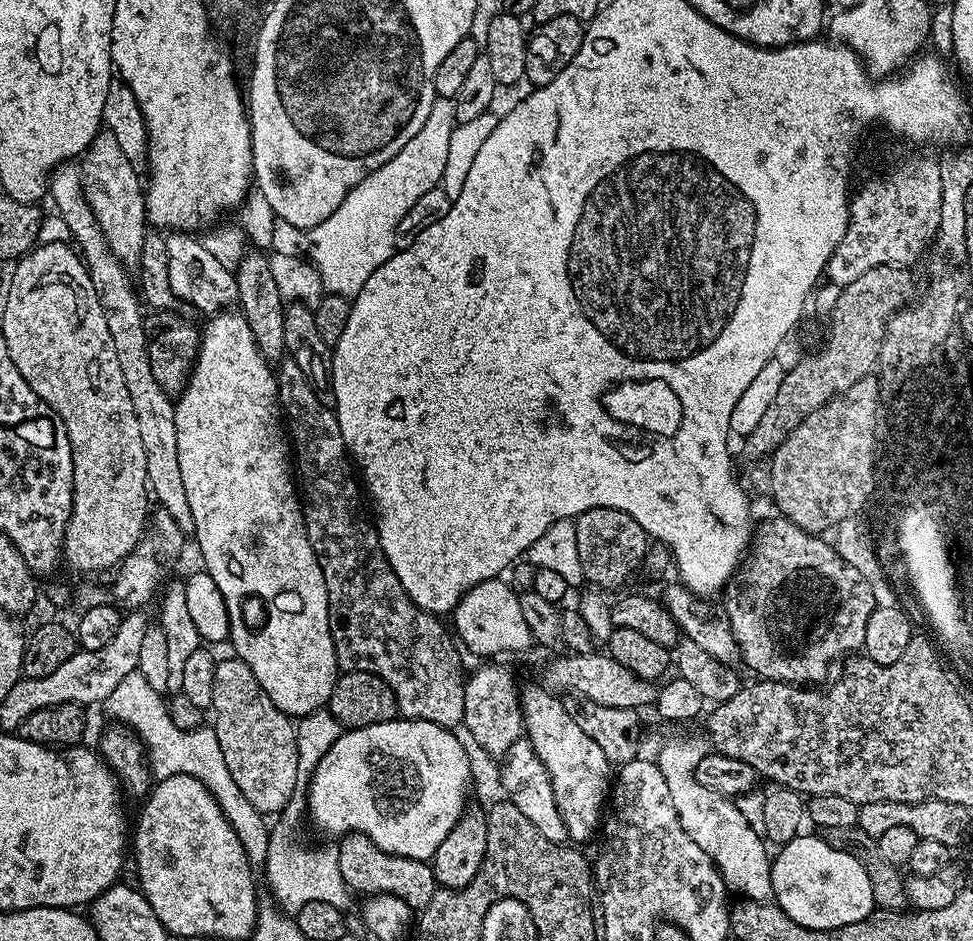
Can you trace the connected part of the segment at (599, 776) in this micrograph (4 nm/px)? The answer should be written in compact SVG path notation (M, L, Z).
M537 684L528 689L525 687L522 692L520 711L524 718L524 732L538 758L542 758L542 766L546 766L550 774L554 798L562 814L562 822L566 822L569 841L588 840L597 835L602 824L602 813L611 791L612 765L606 754L602 754L602 749L578 727L578 722L570 718L564 700Z

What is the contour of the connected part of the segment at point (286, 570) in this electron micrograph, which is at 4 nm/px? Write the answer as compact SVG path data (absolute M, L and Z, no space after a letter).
M221 310L211 317L208 325L203 325L200 337L200 352L196 356L196 364L188 375L188 385L175 401L176 425L178 426L178 466L182 470L182 483L186 489L186 498L190 502L190 514L194 518L194 539L200 547L200 556L204 559L203 571L214 578L214 586L222 590L222 598L226 602L226 610L230 618L230 645L235 655L258 678L258 686L266 690L270 702L278 706L287 716L299 718L316 712L325 707L330 694L336 685L338 669L336 651L330 634L330 618L328 617L328 591L326 578L322 578L322 566L318 566L318 558L310 546L310 538L304 529L304 513L302 500L298 495L298 484L294 479L294 464L290 459L290 444L286 439L286 428L282 423L282 413L278 403L278 380L270 369L269 361L262 358L258 346L254 342L254 334L250 334L250 326L246 326L244 313L239 310Z

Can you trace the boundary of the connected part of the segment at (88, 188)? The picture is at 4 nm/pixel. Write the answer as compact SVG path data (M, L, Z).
M101 130L79 161L80 181L86 202L98 218L98 226L110 246L110 250L125 266L139 265L142 242L146 235L144 211L145 185L136 177L137 167L122 152L114 134Z

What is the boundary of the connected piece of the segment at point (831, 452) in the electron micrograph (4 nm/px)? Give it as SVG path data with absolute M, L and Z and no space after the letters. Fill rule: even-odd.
M864 380L863 384L855 383L844 393L844 399L838 399L836 403L826 402L821 408L814 410L814 414L810 414L806 422L802 422L802 426L798 426L798 430L794 430L794 434L790 434L790 438L786 438L786 442L782 442L782 446L778 446L776 451L771 453L770 475L776 479L776 496L780 496L784 512L788 512L792 520L800 520L800 524L804 524L803 528L824 528L824 524L832 524L832 520L840 520L840 516L848 519L848 512L856 512L856 508L864 504L864 496L868 496L868 488L872 488L872 411L875 407L875 385L872 380Z

